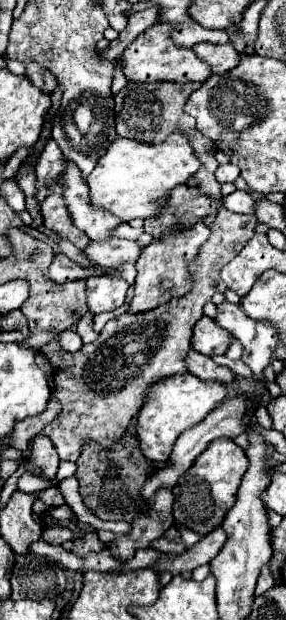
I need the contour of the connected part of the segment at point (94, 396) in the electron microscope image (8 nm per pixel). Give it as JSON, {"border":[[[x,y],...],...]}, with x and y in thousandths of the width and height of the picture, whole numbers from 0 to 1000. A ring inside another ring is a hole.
{"border":[[[773,331],[759,356],[731,366],[731,385],[689,411],[689,421],[661,431],[661,440],[675,440],[675,460],[654,476],[598,482],[584,492],[514,505],[430,505],[388,515],[346,547],[290,556],[269,569],[213,563],[199,550],[171,550],[122,566],[129,589],[157,602],[185,637],[220,656],[220,663],[143,695],[150,705],[185,711],[213,744],[262,747],[304,715],[346,715],[353,724],[402,718],[493,660],[507,631],[570,608],[654,598],[647,573],[668,563],[675,524],[710,511],[710,492],[745,479],[745,473],[787,469],[766,440],[780,427],[836,411],[871,382],[892,379],[892,363],[892,347],[815,344]]]}

